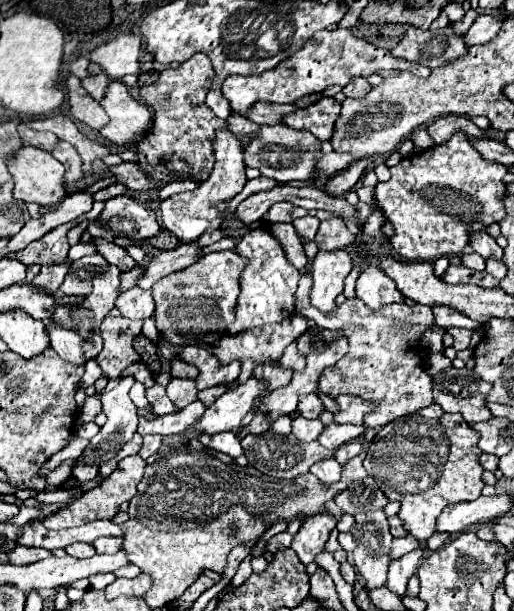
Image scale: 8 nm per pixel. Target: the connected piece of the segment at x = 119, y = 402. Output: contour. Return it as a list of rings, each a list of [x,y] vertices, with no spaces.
[[[124,377],[112,391],[102,393],[102,411],[108,417],[100,433],[90,439],[90,447],[76,459],[76,463],[86,461],[86,465],[100,465],[110,461],[126,441],[132,439],[138,427],[136,405],[130,401],[128,391],[134,377]]]

